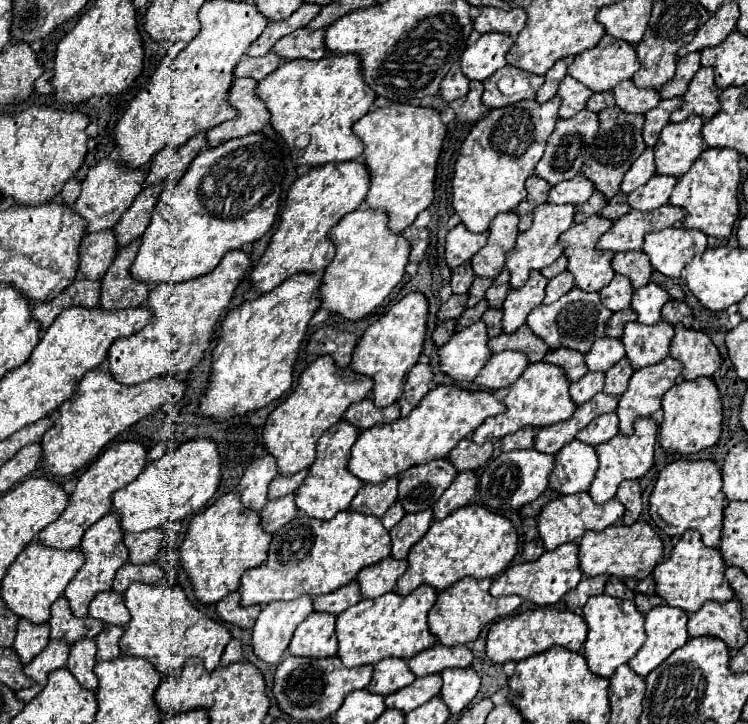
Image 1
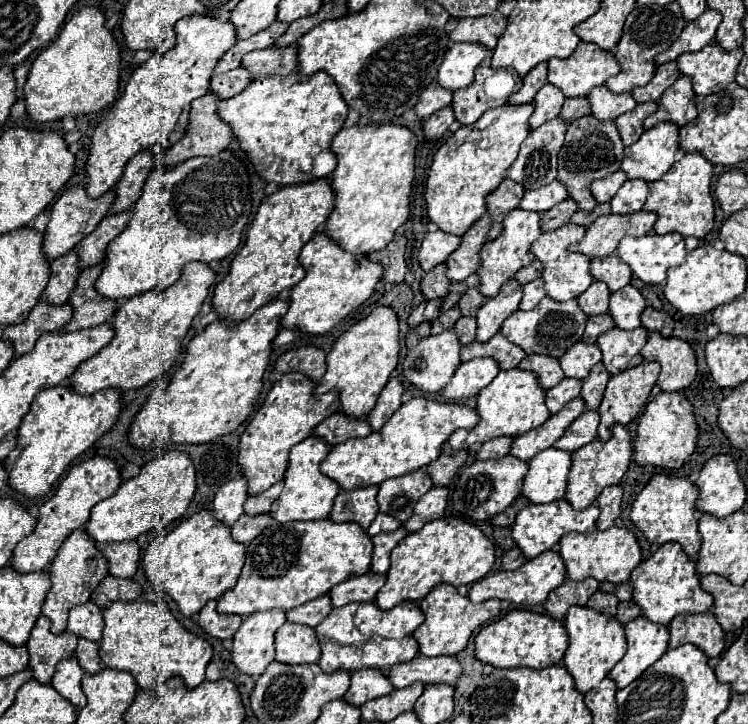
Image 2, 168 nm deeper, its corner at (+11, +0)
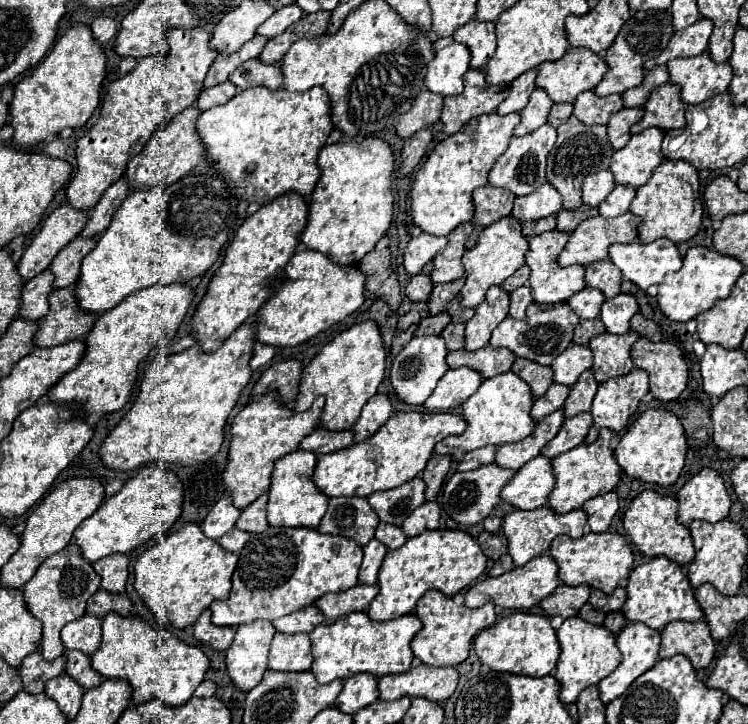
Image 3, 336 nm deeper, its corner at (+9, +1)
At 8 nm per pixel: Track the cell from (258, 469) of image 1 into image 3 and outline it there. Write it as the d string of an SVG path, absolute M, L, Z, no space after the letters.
M227 496L227 498L219 500L219 502L209 510L207 518L201 522L201 530L203 530L203 534L205 534L207 538L217 540L217 538L221 538L225 532L229 532L229 530L235 526L239 514L241 514L241 510L237 510L237 508L231 504L231 498Z

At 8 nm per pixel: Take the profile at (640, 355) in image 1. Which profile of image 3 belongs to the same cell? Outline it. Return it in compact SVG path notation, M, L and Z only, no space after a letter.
M627 332L623 336L615 334L599 334L591 338L587 344L593 352L593 374L597 382L605 382L613 376L625 376L635 366L631 360L631 346L639 336L635 332Z

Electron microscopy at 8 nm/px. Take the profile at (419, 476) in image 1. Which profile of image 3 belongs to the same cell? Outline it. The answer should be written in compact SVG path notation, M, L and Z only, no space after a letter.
M417 476L393 490L387 492L375 492L367 500L371 508L377 512L381 522L401 526L403 520L425 502L425 482Z

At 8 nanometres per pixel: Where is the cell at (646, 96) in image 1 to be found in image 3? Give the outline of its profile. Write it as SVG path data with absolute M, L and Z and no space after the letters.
M591 90L577 96L573 104L573 116L583 122L585 126L593 124L607 124L609 116L623 108L623 100L619 94L611 94L605 98L595 96Z

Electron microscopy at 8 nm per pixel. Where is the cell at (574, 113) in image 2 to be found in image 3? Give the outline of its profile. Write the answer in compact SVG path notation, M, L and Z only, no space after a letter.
M553 104L547 122L557 128L559 124L563 124L571 116L571 112L573 112L573 104Z

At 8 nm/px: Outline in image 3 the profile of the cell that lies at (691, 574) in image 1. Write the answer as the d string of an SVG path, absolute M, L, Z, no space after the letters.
M665 556L653 558L651 562L637 566L629 574L627 600L621 608L621 612L627 618L627 622L641 622L653 630L661 630L673 620L697 622L703 618L703 610L693 596L693 588L689 584L683 568L679 568L675 562L671 562Z

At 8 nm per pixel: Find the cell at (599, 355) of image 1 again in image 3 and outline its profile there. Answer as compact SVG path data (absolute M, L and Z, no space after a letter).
M571 344L555 362L551 364L553 368L553 382L563 384L563 386L573 386L577 378L589 370L593 364L593 354L587 350L587 346L575 346Z

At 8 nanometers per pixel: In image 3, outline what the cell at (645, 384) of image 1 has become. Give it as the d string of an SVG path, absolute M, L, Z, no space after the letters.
M631 370L625 376L611 378L597 388L593 398L591 416L593 426L585 442L593 444L599 436L599 428L607 426L613 432L621 432L629 418L635 414L639 400L649 392L649 376L645 370Z

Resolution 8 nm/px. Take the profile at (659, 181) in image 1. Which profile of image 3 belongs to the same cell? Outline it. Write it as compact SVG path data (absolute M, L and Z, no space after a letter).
M615 186L613 192L599 204L599 214L605 218L625 214L629 210L629 204L633 198L635 198L633 186Z

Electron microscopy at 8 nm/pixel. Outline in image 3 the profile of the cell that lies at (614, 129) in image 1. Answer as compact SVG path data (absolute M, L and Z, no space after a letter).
M571 116L567 122L563 122L557 128L557 142L555 142L555 150L551 150L551 154L547 156L547 182L553 184L557 188L557 192L563 198L563 208L567 210L575 210L579 208L581 202L581 184L583 178L605 170L611 162L613 156L613 148L607 140L607 130L605 126L583 126L579 120L575 120L575 116Z

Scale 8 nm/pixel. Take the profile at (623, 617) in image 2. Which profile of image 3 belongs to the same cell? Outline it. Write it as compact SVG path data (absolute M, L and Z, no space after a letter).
M611 612L611 614L605 618L605 622L603 622L603 626L605 626L607 630L611 630L613 634L617 634L625 624L627 624L627 620L625 620L625 616L623 616L621 612Z

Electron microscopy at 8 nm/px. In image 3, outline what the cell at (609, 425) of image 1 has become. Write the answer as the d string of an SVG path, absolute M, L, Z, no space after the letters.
M589 412L563 420L563 426L557 432L557 436L551 442L547 442L547 446L543 446L543 450L541 450L543 456L555 458L555 456L579 446L583 442L583 438L587 436L591 424L593 424L593 420L591 420Z

